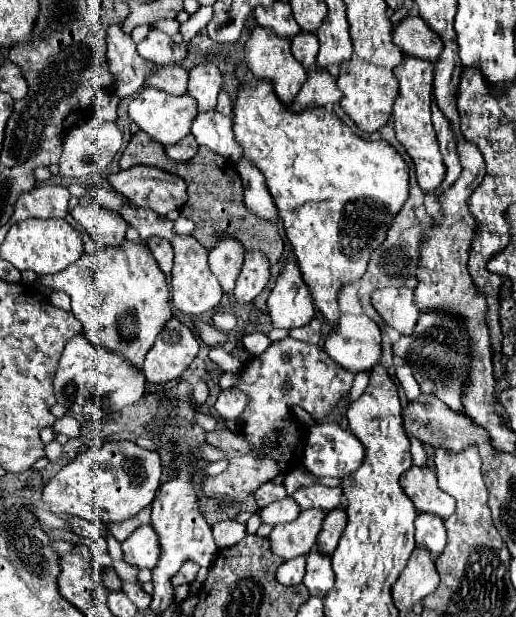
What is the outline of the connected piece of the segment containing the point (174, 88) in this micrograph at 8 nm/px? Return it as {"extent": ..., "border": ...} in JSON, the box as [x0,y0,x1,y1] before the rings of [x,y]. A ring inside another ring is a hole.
{"extent":[145,65,187,95],"border":[[[179,65],[155,67],[153,73],[149,73],[145,77],[145,85],[155,87],[155,89],[165,91],[165,93],[171,93],[171,95],[185,95],[187,71]]]}

